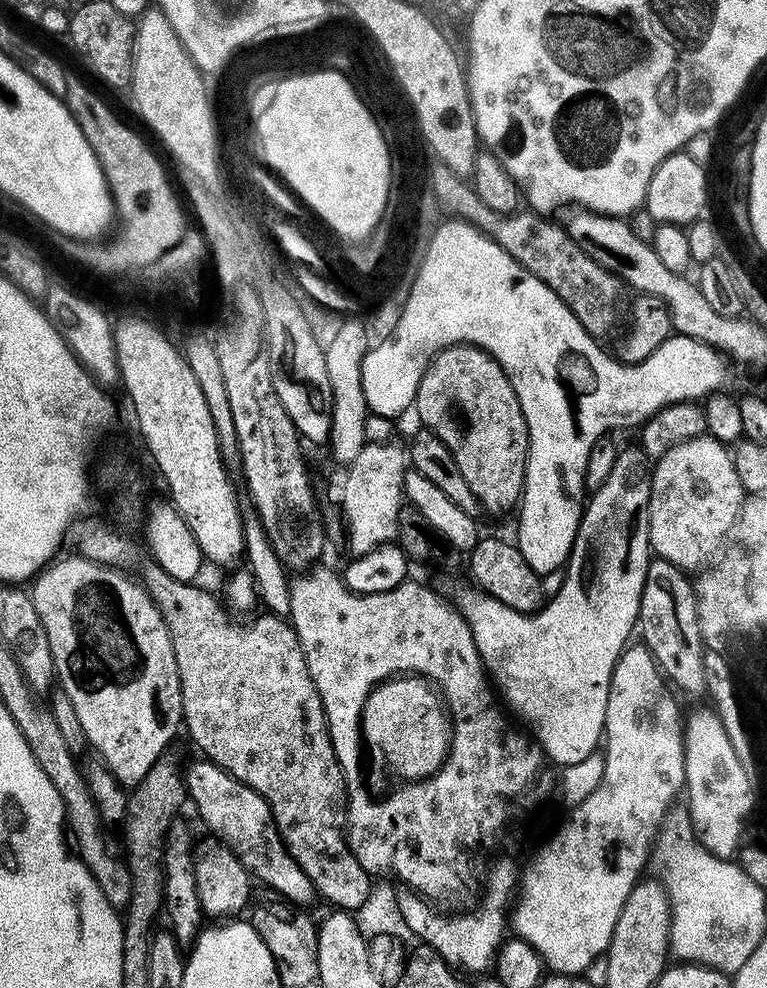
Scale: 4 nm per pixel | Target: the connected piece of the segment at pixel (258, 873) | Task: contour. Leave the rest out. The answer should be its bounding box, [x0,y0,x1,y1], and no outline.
[186,758,314,906]

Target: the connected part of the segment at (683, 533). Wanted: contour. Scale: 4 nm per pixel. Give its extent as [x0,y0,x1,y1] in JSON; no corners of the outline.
[644,434,746,572]

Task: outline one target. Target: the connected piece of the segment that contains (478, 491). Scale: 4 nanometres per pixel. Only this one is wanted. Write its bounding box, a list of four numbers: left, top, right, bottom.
[414,344,528,512]

